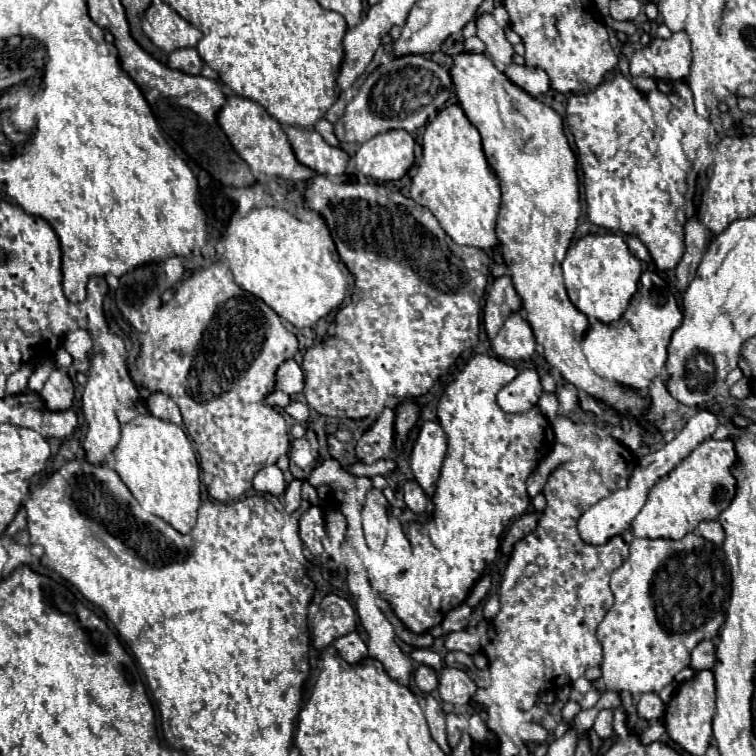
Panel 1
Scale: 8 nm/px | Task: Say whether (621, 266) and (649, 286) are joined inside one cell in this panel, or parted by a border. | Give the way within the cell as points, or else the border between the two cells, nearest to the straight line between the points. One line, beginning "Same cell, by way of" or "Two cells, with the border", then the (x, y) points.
Two cells, with the border (591, 322), (599, 321), (603, 322), (603, 324), (612, 324), (620, 320), (626, 312), (631, 298), (637, 293), (643, 271)

